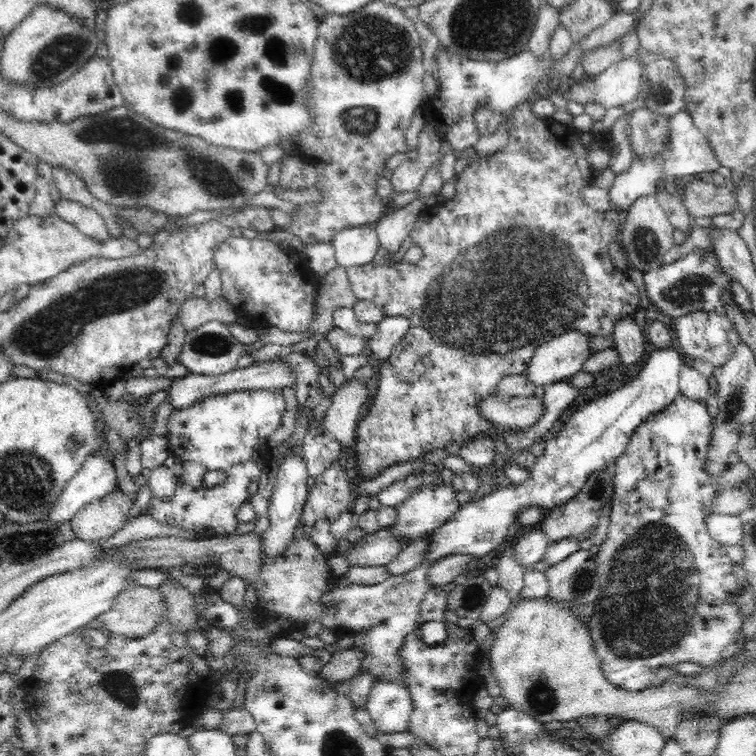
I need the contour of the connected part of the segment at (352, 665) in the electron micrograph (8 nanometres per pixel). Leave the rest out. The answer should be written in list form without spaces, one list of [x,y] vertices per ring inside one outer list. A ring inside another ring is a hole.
[[[358,647],[336,651],[328,663],[321,668],[320,675],[328,683],[337,685],[351,678],[362,668],[364,653]]]

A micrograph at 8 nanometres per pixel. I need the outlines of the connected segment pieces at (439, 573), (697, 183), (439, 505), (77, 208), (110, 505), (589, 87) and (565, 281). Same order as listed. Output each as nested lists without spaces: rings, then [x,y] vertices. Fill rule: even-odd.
[[[464,553],[446,555],[437,560],[426,574],[426,579],[432,587],[442,587],[449,582],[454,582],[456,578],[468,570],[472,562],[472,557]]]
[[[695,177],[686,183],[683,204],[693,219],[703,216],[718,216],[738,211],[740,204],[736,194],[727,185],[718,186]]]
[[[424,485],[397,506],[396,523],[390,527],[392,535],[416,540],[432,534],[460,510],[460,501],[452,485]]]
[[[62,197],[54,206],[54,214],[73,224],[80,233],[94,241],[104,243],[112,239],[104,218],[93,208]]]
[[[114,488],[100,500],[88,503],[84,508],[80,508],[80,512],[70,520],[72,530],[74,531],[74,538],[87,543],[96,543],[101,538],[106,539],[116,534],[127,523],[132,506],[132,500],[122,489]]]
[[[636,57],[621,59],[601,72],[592,82],[588,80],[567,82],[570,98],[578,104],[600,102],[605,108],[624,106],[640,96],[640,84],[644,78],[644,65]]]
[[[527,100],[521,102],[520,104],[517,104],[507,115],[500,114],[494,111],[494,109],[490,107],[490,105],[480,105],[475,110],[475,123],[476,130],[479,132],[480,136],[490,136],[492,132],[496,132],[496,128],[498,128],[500,124],[507,124],[507,126],[509,126],[507,129],[510,133],[508,142],[502,148],[499,148],[496,152],[487,153],[485,158],[478,159],[476,162],[470,164],[457,176],[455,193],[452,199],[450,199],[449,201],[443,201],[440,204],[437,203],[434,205],[428,205],[419,212],[418,220],[415,220],[414,228],[412,228],[410,236],[408,236],[407,240],[404,240],[404,243],[401,245],[401,248],[398,250],[398,252],[396,252],[396,255],[388,255],[388,251],[386,251],[384,247],[380,246],[379,250],[377,251],[376,257],[372,260],[372,262],[362,267],[356,266],[347,270],[350,285],[357,300],[370,300],[375,304],[375,306],[382,312],[382,315],[386,318],[394,318],[394,316],[398,316],[404,317],[409,321],[408,332],[405,332],[405,335],[402,337],[402,340],[400,340],[400,342],[395,346],[394,350],[391,352],[391,355],[385,361],[376,364],[377,374],[380,376],[380,380],[378,381],[379,390],[375,395],[375,399],[372,401],[372,406],[369,408],[368,413],[363,419],[359,420],[359,423],[357,424],[357,437],[355,437],[355,449],[353,449],[357,454],[356,468],[358,473],[357,475],[353,476],[355,482],[364,482],[368,479],[373,479],[375,476],[378,476],[385,468],[388,468],[388,466],[394,466],[395,464],[400,464],[401,462],[410,462],[412,460],[416,460],[416,458],[420,458],[422,454],[428,454],[428,452],[434,452],[434,450],[440,450],[440,448],[453,450],[456,446],[461,445],[462,443],[466,443],[468,440],[474,439],[474,436],[476,436],[476,434],[487,434],[488,436],[488,430],[490,430],[490,428],[492,428],[494,424],[492,424],[490,420],[482,417],[480,409],[476,409],[476,406],[478,406],[478,402],[480,402],[480,400],[484,400],[484,398],[488,398],[488,396],[492,396],[492,394],[497,394],[498,383],[503,379],[503,377],[514,374],[526,375],[529,363],[531,362],[530,360],[536,348],[538,348],[541,344],[544,344],[544,342],[548,342],[548,340],[550,340],[551,338],[554,338],[555,336],[560,336],[561,334],[564,334],[564,332],[568,332],[568,330],[580,331],[584,334],[588,334],[590,338],[594,338],[597,336],[608,336],[609,334],[613,334],[615,329],[614,324],[616,324],[618,320],[621,320],[626,316],[633,315],[638,310],[640,310],[640,301],[642,298],[642,296],[640,296],[640,291],[631,282],[627,272],[620,271],[618,270],[618,268],[614,268],[614,264],[612,264],[608,252],[608,245],[610,243],[614,241],[620,241],[619,234],[621,232],[622,225],[621,216],[613,211],[593,211],[592,208],[588,207],[586,201],[584,201],[584,199],[580,197],[580,190],[582,190],[584,186],[590,185],[590,182],[592,182],[593,168],[592,166],[590,166],[590,163],[588,163],[588,154],[590,154],[590,150],[594,150],[594,148],[614,148],[614,137],[612,135],[606,135],[606,133],[599,133],[594,135],[591,132],[591,142],[588,144],[588,146],[586,146],[586,144],[582,144],[582,142],[579,140],[578,131],[575,128],[572,128],[571,126],[564,127],[563,125],[556,123],[554,119],[544,119],[542,117],[539,118],[538,116],[534,115],[530,102],[528,102]],[[413,246],[419,246],[422,249],[422,252],[424,252],[424,256],[420,258],[420,261],[417,264],[410,264],[410,262],[405,262],[403,260],[405,252]]]

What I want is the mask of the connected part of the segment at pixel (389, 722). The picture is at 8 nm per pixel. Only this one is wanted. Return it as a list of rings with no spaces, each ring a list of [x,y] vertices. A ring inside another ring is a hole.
[[[377,680],[372,685],[365,710],[372,717],[372,731],[398,734],[408,731],[413,704],[404,684]]]

